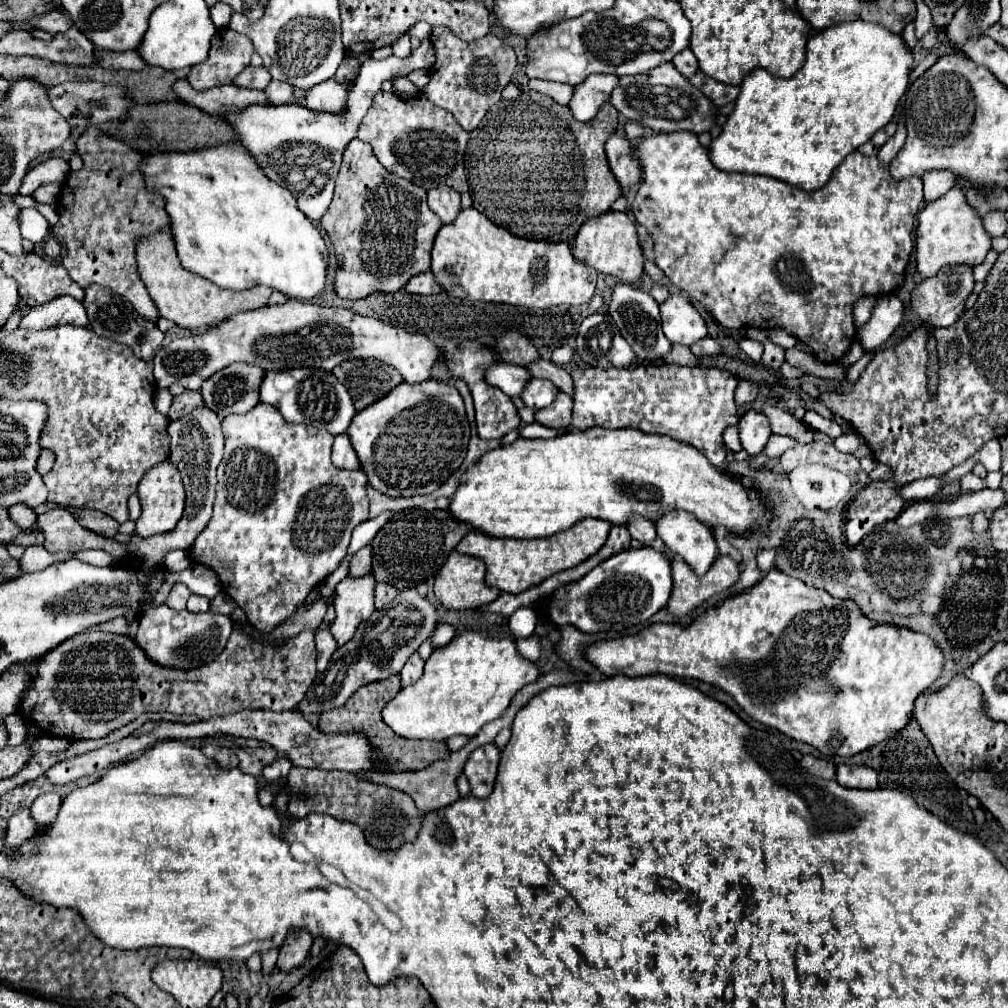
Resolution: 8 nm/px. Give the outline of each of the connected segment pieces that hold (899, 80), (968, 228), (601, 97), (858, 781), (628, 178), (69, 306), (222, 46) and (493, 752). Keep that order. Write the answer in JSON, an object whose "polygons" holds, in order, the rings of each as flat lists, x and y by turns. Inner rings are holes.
{"polygons":[[[860,19,854,21,854,23,840,23,838,27,830,27,826,31,820,31,820,33,814,33,808,41,808,47,806,47,806,63,804,67,792,77,792,79,780,79,780,77,772,77,768,75,766,69,758,67,754,71,748,73,748,77,742,81,740,85,740,95,734,103,734,111,728,115,720,135,716,139,712,139,710,143,710,161,714,163,716,169,720,171,726,171,726,173,754,173,754,175,766,175,766,177,774,177,774,179,780,179,784,183,790,183,802,191,816,191,820,187,826,185,826,181,830,179,832,171,846,159,848,153,856,151,860,145,864,145,866,141,872,139,872,135,882,129,894,115,896,111,896,105,898,101,902,99,902,95,906,93,908,89,908,77,910,77,910,71,912,71,912,51,906,49,904,41,900,35,890,35,890,31,886,31,884,27,878,27,876,23,862,23]],[[960,183,954,185,946,195,926,203,924,209,918,213,916,263,918,263,918,273,922,277,932,277,944,265,956,265,956,263,980,265,990,247,992,239,984,229,982,217,968,205]],[[590,75,590,79,578,83,568,103,574,119,578,121,594,119,600,105,606,103,606,99,610,97,614,85,618,85,618,77,614,75]],[[840,763,836,769,836,781,844,787,854,787,854,789,876,789,878,787,876,771,866,765]],[[612,135,606,141,606,155,612,173,616,175,622,189,632,187,640,179,640,163,632,157,632,143,626,137]],[[58,297,52,299,50,303,42,305,42,307,34,307,30,309,20,327,26,329,46,329,46,327,56,327,56,325,88,325,88,317,86,317,86,309,82,305,82,301,74,299,74,297]],[[228,27,218,29,212,37,208,59,190,69,188,83,198,91,230,85,236,75,250,65,252,53,254,45,246,35,240,35]],[[484,745,478,747,470,759,464,765,464,775,470,781,470,795,478,799,486,799,492,793,494,781,496,781,496,771,498,771,498,761,500,761,500,751,498,747]]]}

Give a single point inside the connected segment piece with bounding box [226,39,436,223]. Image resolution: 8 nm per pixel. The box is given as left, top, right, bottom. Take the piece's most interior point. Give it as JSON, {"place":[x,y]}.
{"place":[302,149]}

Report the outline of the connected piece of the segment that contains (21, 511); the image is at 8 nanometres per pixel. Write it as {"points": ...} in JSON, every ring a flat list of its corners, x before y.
{"points":[[14,505,14,507,8,509,8,513,10,513,10,519,14,521,14,525,18,529,22,529,22,531,30,531,34,527,34,523,36,523,36,513,30,507]]}

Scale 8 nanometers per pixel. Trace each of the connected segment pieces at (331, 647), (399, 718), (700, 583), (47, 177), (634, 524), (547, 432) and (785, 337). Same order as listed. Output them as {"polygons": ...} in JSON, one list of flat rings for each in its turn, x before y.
{"polygons":[[[316,631,316,651,318,651,318,659,316,659,316,669,324,671,332,653,338,649,338,643,334,641,334,637,328,631]],[[460,629,456,637,442,647,440,651,434,651,430,659,426,661,424,675,410,687,400,689,400,693,382,709,382,719,386,725,394,729,396,735,404,739,432,739,432,741,444,741,452,735,464,735,474,737,482,725,488,721,498,719,518,689,532,683,540,675,536,663,526,661,518,655,514,639,512,637,486,637,480,631,474,629]],[[718,555,710,571,704,573,702,577,698,577,690,569,690,565,686,565,682,559,674,559,672,561,674,587,666,609,676,617,684,617,712,595,732,587,738,581,738,577,740,577,738,563,730,555]],[[50,157,46,161,38,163,36,167,32,167,26,173,26,177,24,177,18,193,20,195,32,195,40,185,50,183,61,184,69,173,69,163,66,163,64,159,58,159,58,157]],[[632,515,626,523,628,533,632,535,632,539,642,541,644,545,652,545,652,541,656,539,656,531,654,531,654,523,644,519,642,515]],[[530,423,530,425,520,427,520,435,522,435,522,437,530,437,530,439,550,439,550,437,556,437,558,433,560,433,560,431,542,427,540,423]],[[772,329,772,331,768,331,768,335,770,335,772,343,776,343,776,345,780,345,784,349,790,349,790,347,796,345,796,339,790,333,782,331,782,329]]]}

